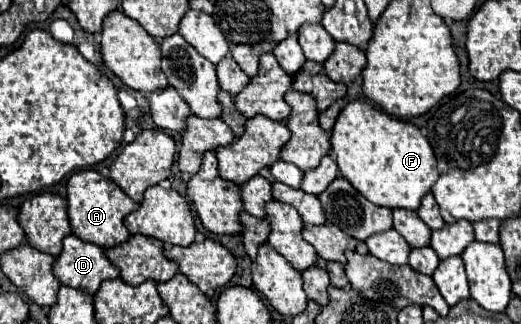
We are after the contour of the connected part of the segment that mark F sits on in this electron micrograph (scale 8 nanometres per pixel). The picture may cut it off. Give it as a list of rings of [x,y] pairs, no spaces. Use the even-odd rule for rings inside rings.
[[[349,102],[333,126],[333,156],[357,192],[375,206],[417,210],[421,198],[439,178],[437,158],[421,130],[405,120],[393,118],[369,102]]]

